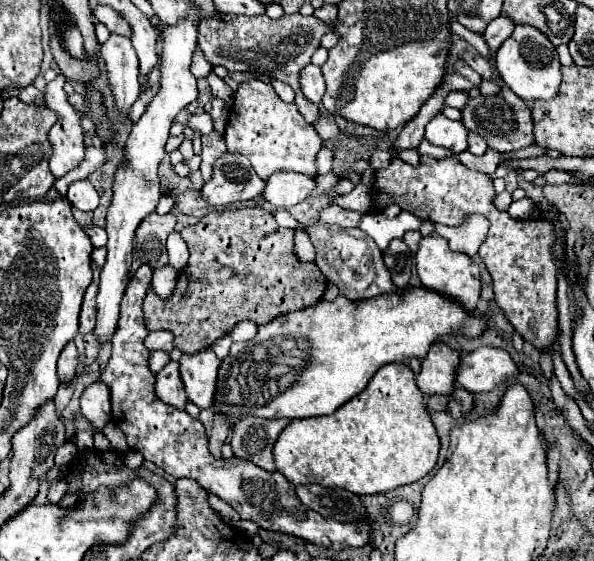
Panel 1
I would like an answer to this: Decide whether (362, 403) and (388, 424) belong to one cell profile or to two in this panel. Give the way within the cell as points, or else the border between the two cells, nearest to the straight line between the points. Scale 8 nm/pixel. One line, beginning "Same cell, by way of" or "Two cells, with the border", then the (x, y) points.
Same cell, by way of (357, 412)

